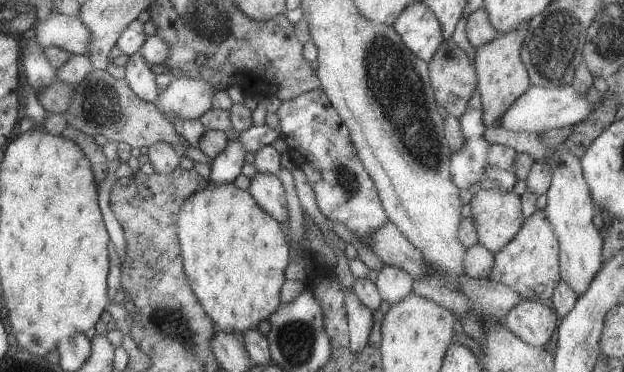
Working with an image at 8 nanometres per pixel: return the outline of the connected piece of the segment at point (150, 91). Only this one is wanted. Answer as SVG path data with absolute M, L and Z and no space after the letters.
M134 52L128 56L125 63L125 74L123 79L128 87L140 98L147 102L157 103L159 89L154 82L154 73L144 58Z

